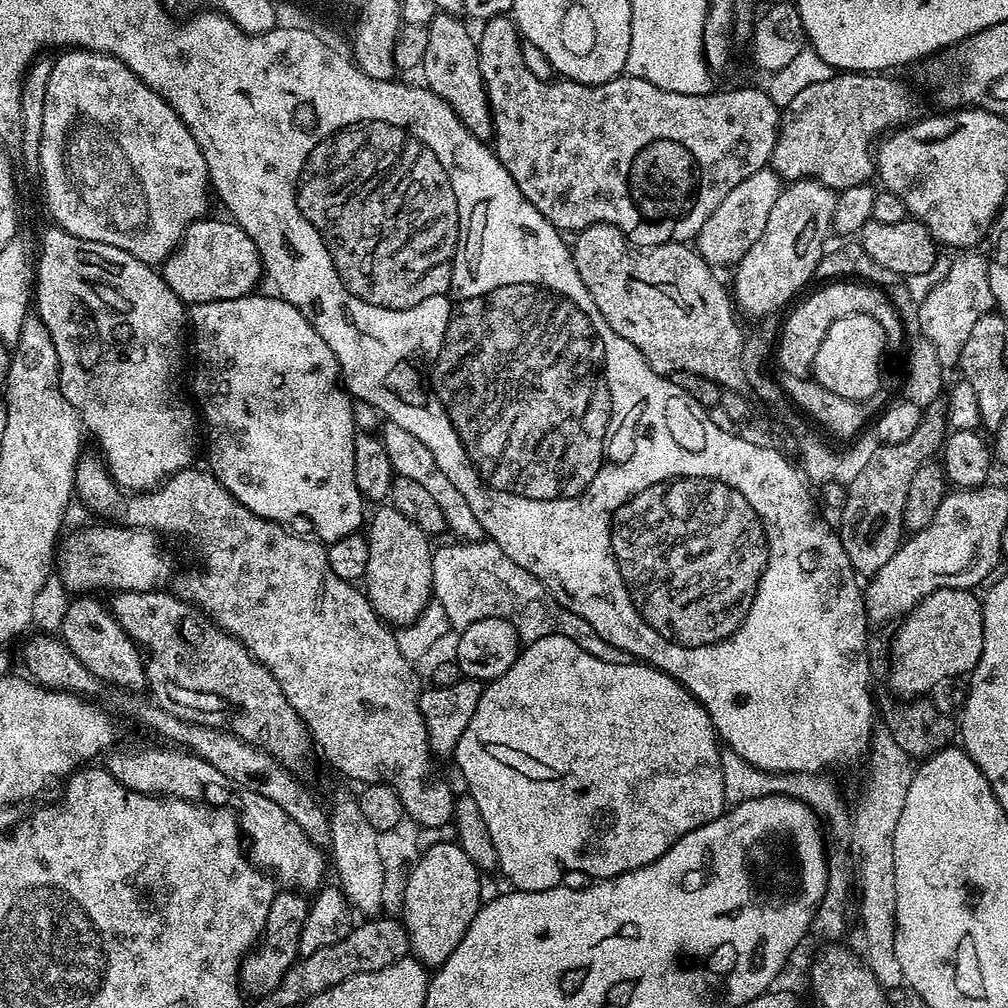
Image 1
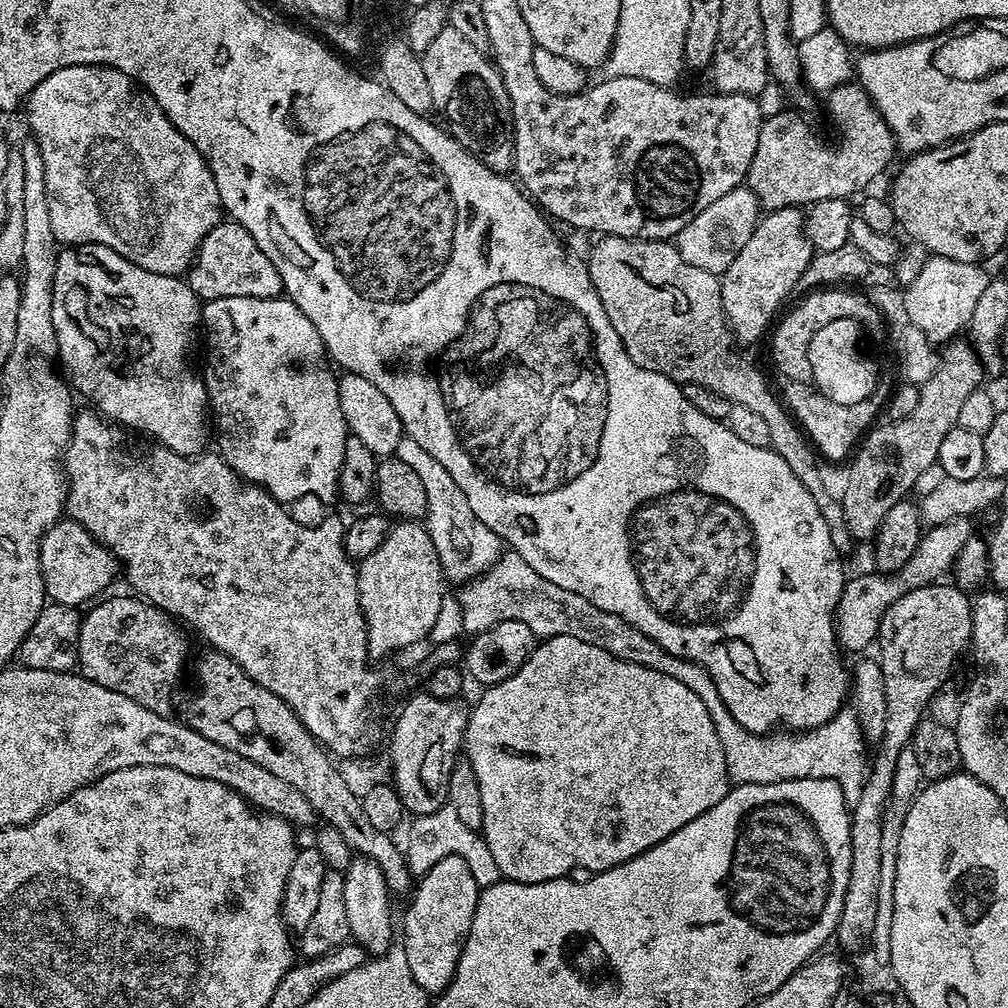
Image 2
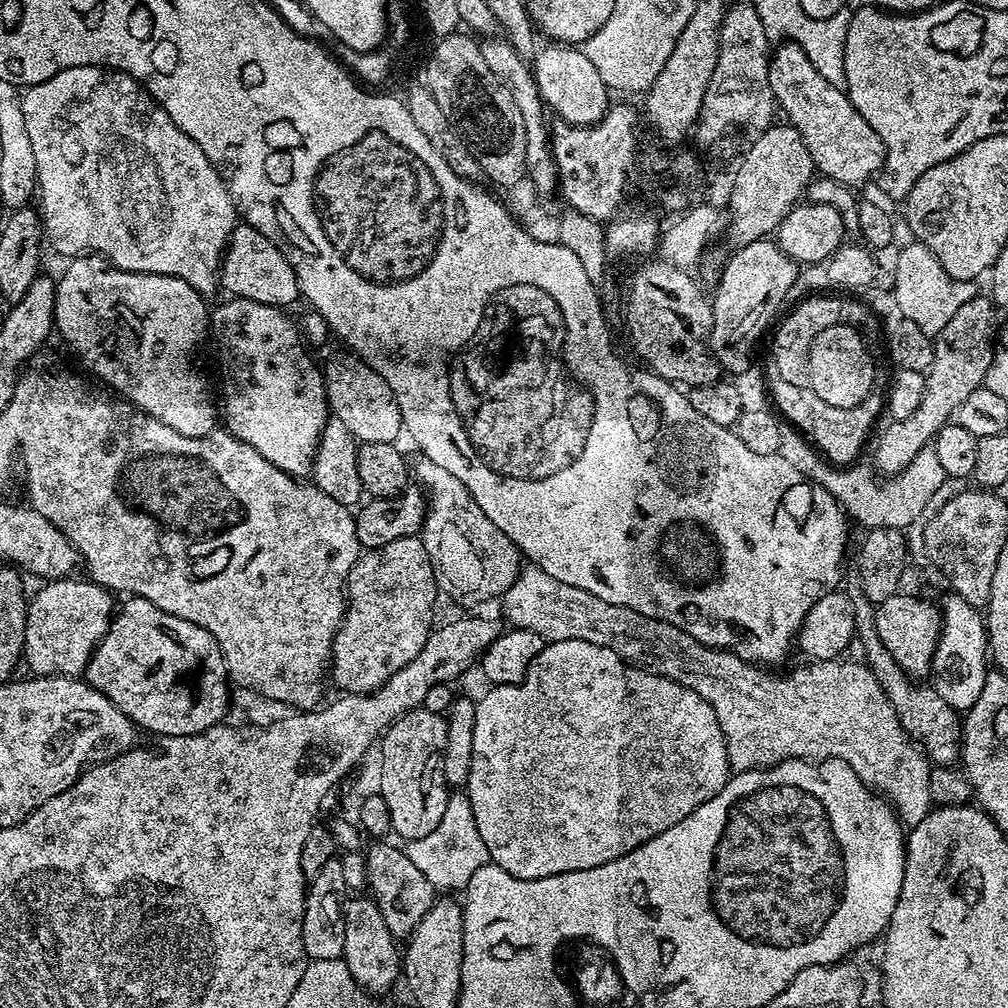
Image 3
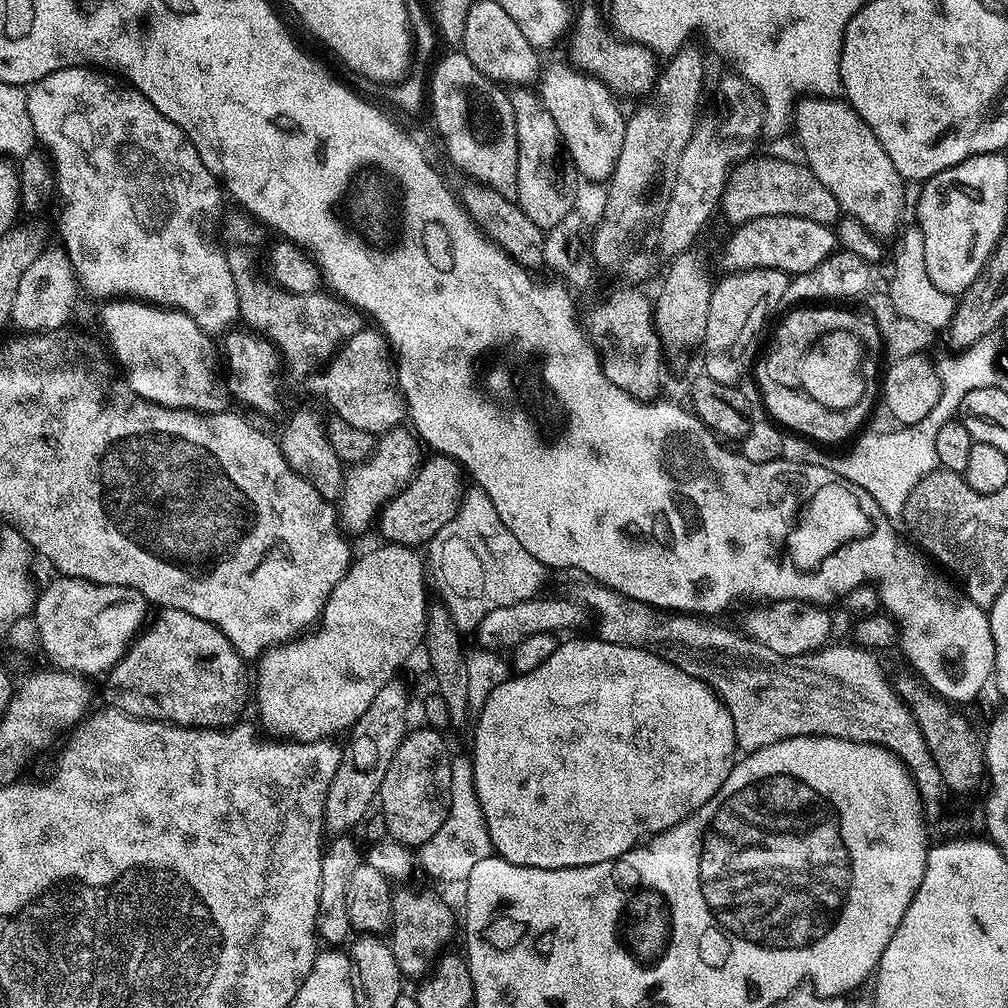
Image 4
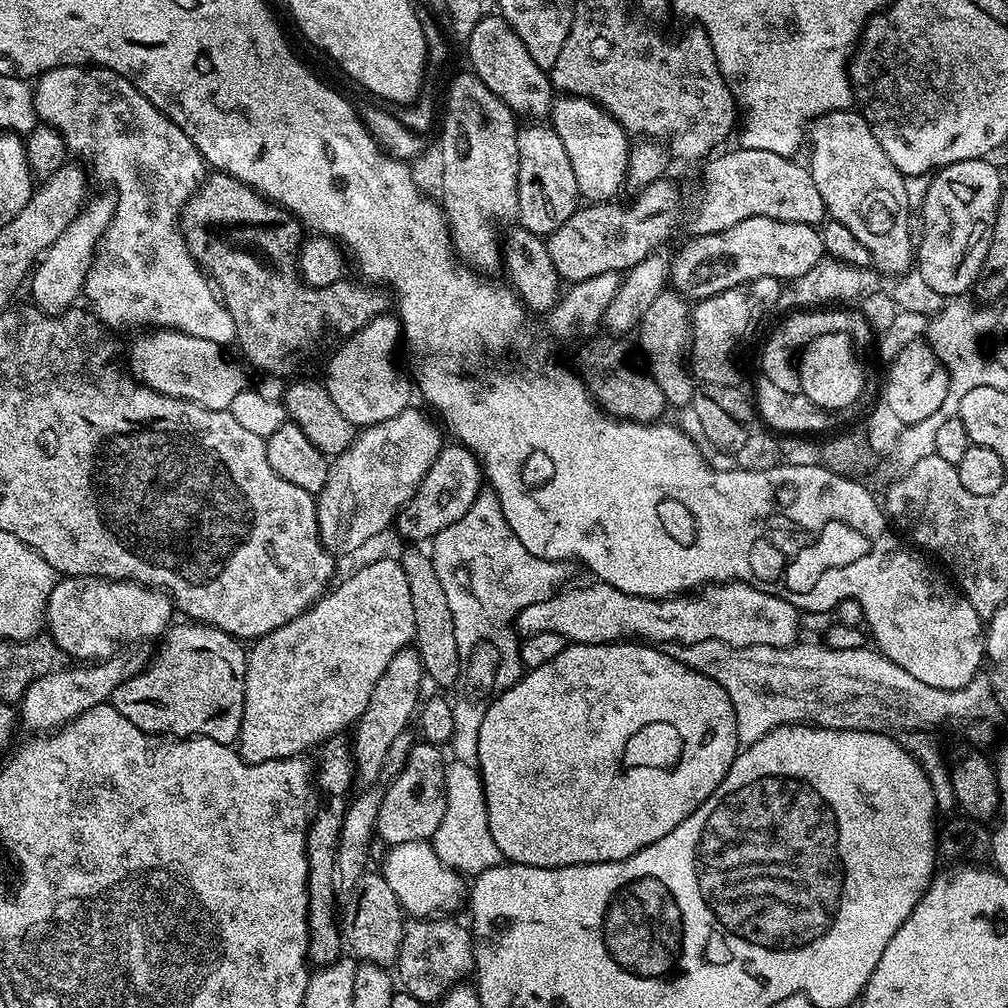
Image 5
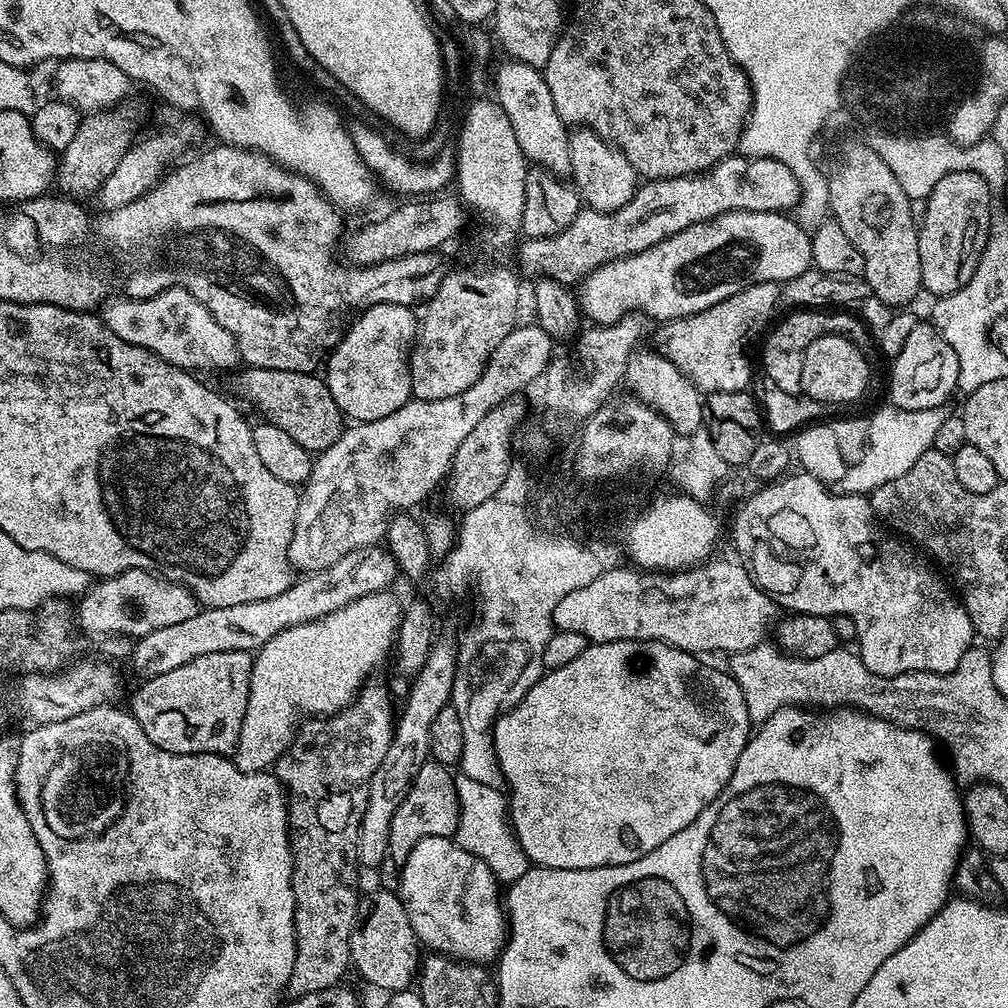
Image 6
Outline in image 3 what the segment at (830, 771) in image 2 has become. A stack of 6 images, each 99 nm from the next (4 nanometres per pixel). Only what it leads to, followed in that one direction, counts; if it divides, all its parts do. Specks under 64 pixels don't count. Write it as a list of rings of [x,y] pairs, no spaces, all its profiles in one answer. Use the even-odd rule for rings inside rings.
[[[535,566],[521,567],[518,578],[504,591],[502,603],[503,619],[508,619],[511,627],[534,630],[534,634],[542,634],[545,642],[581,640],[606,646],[629,664],[658,672],[706,698],[718,718],[718,726],[722,726],[728,764],[733,771],[747,772],[791,759],[814,762],[836,759],[846,762],[864,784],[872,788],[880,786],[896,809],[901,825],[907,829],[922,822],[934,806],[930,794],[931,763],[919,745],[906,734],[893,704],[865,663],[824,660],[805,663],[806,666],[790,673],[770,674],[768,672],[771,671],[746,663],[732,652],[707,648],[670,622],[646,618],[646,614],[638,614],[638,610],[630,610],[626,606],[614,606],[614,602],[602,602],[602,598],[586,590],[578,590],[578,586],[566,586],[566,582],[550,578],[546,570]]]

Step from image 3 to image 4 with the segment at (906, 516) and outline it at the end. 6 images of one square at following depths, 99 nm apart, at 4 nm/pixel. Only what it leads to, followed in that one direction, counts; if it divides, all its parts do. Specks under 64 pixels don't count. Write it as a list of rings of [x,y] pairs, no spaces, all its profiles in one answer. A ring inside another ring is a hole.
[[[937,404],[921,422],[893,428],[890,432],[861,433],[846,450],[849,451],[841,457],[824,454],[823,449],[806,442],[802,444],[802,452],[790,450],[785,453],[784,458],[792,464],[818,465],[830,470],[845,483],[874,498],[885,516],[898,518],[903,515],[906,498],[915,486],[939,467],[935,439],[946,422],[956,417],[955,412],[940,408]]]

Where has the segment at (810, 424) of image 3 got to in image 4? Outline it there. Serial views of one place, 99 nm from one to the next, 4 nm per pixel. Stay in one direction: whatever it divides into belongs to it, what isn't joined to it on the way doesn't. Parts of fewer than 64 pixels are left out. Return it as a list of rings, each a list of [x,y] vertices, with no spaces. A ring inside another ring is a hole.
[[[763,370],[755,373],[756,384],[760,387],[760,400],[764,403],[764,408],[769,417],[781,429],[789,433],[797,432],[805,441],[811,442],[817,446],[827,446],[826,444],[844,444],[847,445],[863,429],[864,419],[872,412],[872,392],[865,390],[862,398],[854,402],[854,406],[845,408],[831,408],[822,406],[822,402],[814,402],[810,394],[806,394],[804,389],[794,386],[782,386],[782,382],[774,382],[770,374]]]

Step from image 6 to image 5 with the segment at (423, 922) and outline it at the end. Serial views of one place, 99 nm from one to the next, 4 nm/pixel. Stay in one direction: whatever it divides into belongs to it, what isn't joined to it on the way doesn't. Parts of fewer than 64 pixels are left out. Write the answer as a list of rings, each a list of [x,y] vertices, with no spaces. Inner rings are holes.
[[[426,840],[402,842],[387,849],[382,874],[390,882],[390,890],[398,898],[401,908],[412,918],[428,918],[440,908],[440,904],[456,904],[460,895],[465,895],[466,880],[459,871],[449,868],[435,852],[433,845]]]

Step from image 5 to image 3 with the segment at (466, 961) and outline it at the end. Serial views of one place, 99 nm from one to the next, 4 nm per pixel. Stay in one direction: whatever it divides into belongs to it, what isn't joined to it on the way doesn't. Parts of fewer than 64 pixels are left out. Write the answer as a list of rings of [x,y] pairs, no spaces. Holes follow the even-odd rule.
[[[372,842],[367,845],[364,861],[368,871],[368,884],[372,892],[371,899],[375,900],[378,910],[382,910],[382,919],[390,934],[397,938],[407,938],[412,931],[426,918],[426,912],[438,898],[438,889],[418,870],[403,847],[395,848],[388,842]]]

